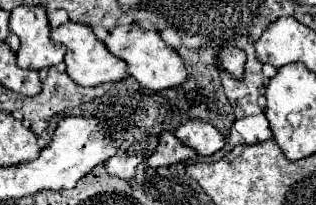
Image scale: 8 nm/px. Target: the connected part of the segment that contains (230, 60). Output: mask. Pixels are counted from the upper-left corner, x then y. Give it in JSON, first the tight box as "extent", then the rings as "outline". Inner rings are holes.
{"extent":[217,46,245,80],"outline":[[[221,46],[219,48],[219,54],[217,54],[217,60],[221,64],[221,68],[231,74],[235,80],[241,80],[243,74],[245,74],[245,52],[237,46]]]}

